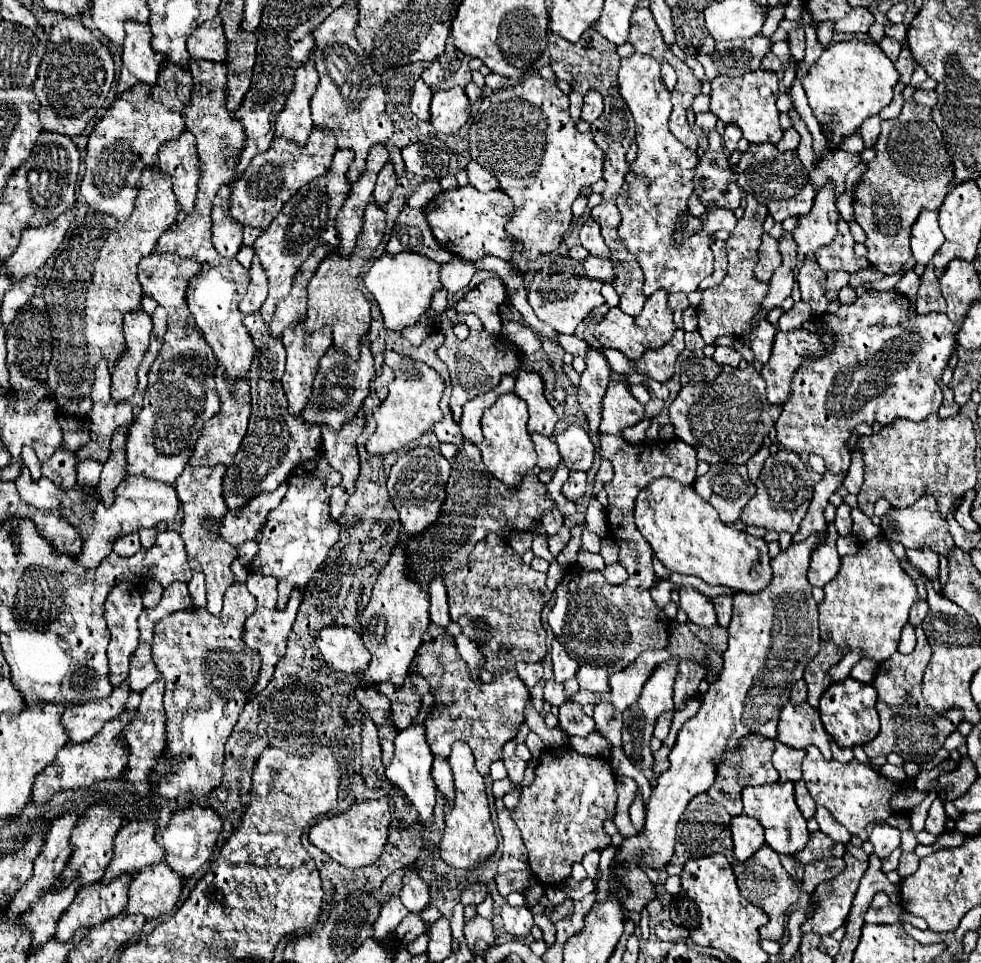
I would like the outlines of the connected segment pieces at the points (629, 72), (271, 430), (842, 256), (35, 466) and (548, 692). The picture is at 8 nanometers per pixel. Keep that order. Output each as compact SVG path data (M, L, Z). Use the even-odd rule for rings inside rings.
M633 53L631 57L621 59L619 93L635 119L635 141L639 145L637 159L629 163L625 183L615 197L615 205L621 211L619 235L625 247L639 259L645 273L647 297L657 289L665 289L667 293L697 291L699 283L713 271L713 255L709 247L711 235L719 229L733 231L737 219L729 209L710 208L701 217L703 227L699 231L695 231L689 239L675 241L673 235L679 229L679 219L687 213L687 201L693 189L691 175L695 173L695 163L699 161L697 153L679 143L667 127L671 115L671 95L659 75L659 63L651 59L651 55Z
M267 323L247 325L247 329L255 345L255 359L249 369L251 419L247 435L235 453L235 461L227 469L227 475L223 475L223 499L229 511L245 507L245 503L255 495L275 491L303 459L317 455L321 441L319 425L307 423L303 415L289 415L287 411L287 397L281 387L285 371L285 347L281 337L273 337Z
M841 219L837 237L827 247L821 247L819 251L815 251L817 263L825 271L841 269L841 271L847 271L847 273L855 273L855 271L867 269L869 267L867 257L857 257L853 253L853 245L855 245L855 241L849 233L849 225Z
M25 447L25 451L21 453L21 459L23 459L23 463L29 467L29 471L31 471L33 477L41 477L41 465L39 465L39 459L37 459L37 455L35 455L29 447Z
M547 681L547 687L551 689L545 689L545 701L551 703L551 705L563 705L567 701L571 701L571 697L565 695L565 687L557 681Z

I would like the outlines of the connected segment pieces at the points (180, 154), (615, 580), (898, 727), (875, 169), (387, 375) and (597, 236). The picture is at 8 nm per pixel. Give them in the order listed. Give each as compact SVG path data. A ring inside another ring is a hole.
M183 131L177 139L169 139L159 147L159 169L173 181L181 211L191 213L199 181L199 159L195 139L189 131Z
M619 563L607 565L601 573L603 573L603 577L605 577L609 583L613 583L613 585L621 585L621 583L627 581L627 571L625 571Z
M921 627L917 631L917 645L911 655L895 653L889 659L879 663L877 675L873 679L873 687L877 689L877 713L881 719L881 729L877 733L875 741L869 741L863 749L867 757L879 757L897 753L905 761L931 761L933 755L943 747L949 733L953 733L959 725L959 717L955 713L935 713L921 695L921 677L927 667L927 661L931 659L931 645L927 643L927 637Z
M907 99L903 105L903 111L899 117L881 121L881 135L879 141L875 143L875 159L867 163L867 171L863 173L861 181L855 185L853 191L853 209L855 209L855 221L863 227L867 239L867 257L871 265L885 275L897 273L907 259L911 257L909 249L909 231L915 219L919 217L921 209L939 209L945 195L953 187L953 163L951 157L947 155L943 135L939 127L931 121L929 107L915 103L915 99Z
M383 365L383 373L375 379L375 391L377 391L377 397L379 397L379 401L383 401L385 397L387 397L387 385L393 381L393 371L387 367L387 365Z
M587 219L579 231L579 239L581 239L581 245L585 249L591 251L591 255L601 255L601 257L609 258L611 256L610 250L605 245L603 237L601 237L601 229L599 229L599 223L595 219Z

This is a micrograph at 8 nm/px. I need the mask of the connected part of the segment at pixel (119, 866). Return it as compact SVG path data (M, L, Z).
M133 819L115 837L115 855L103 875L103 883L123 873L135 873L139 867L159 863L161 859L165 859L165 851L155 843L155 823L149 819Z

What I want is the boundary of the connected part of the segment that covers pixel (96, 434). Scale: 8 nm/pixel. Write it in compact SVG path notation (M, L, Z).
M101 359L95 367L95 381L89 399L93 403L93 409L87 413L91 441L87 443L87 447L79 449L77 461L95 459L99 463L105 463L109 457L113 431L121 425L133 423L131 403L111 399L111 369L105 359Z

